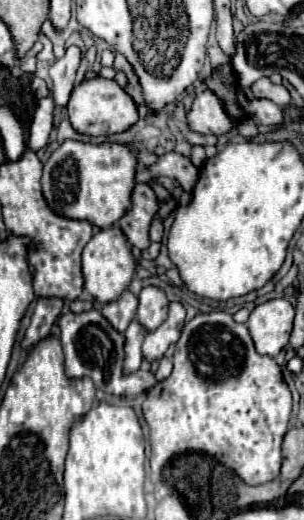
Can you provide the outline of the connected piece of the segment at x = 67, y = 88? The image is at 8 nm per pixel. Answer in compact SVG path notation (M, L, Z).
M68 47L66 55L50 67L50 79L54 85L52 87L54 107L64 107L68 103L72 87L74 87L76 69L80 65L80 55L82 51L78 47Z

